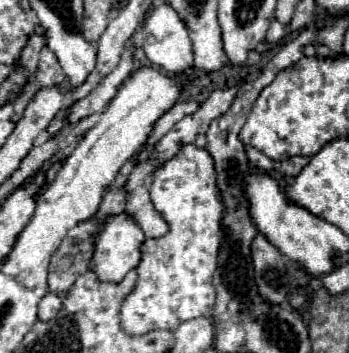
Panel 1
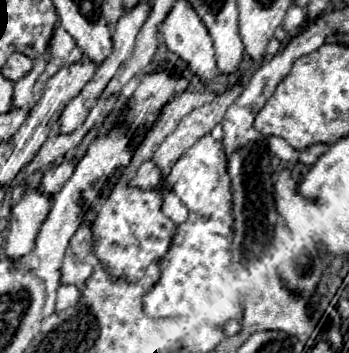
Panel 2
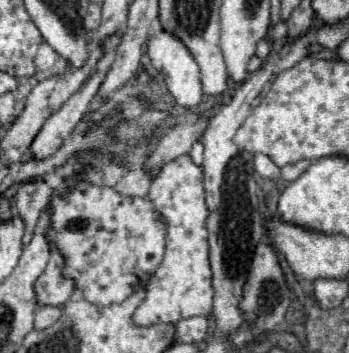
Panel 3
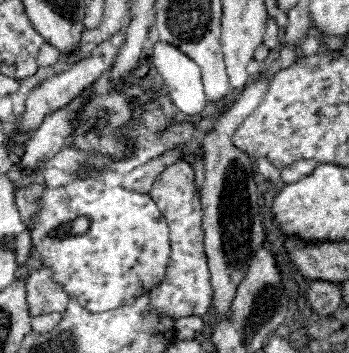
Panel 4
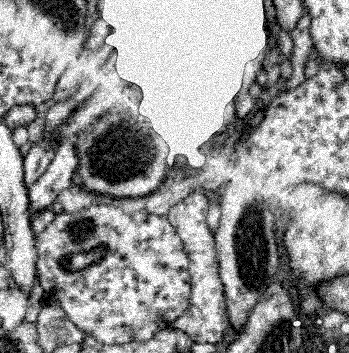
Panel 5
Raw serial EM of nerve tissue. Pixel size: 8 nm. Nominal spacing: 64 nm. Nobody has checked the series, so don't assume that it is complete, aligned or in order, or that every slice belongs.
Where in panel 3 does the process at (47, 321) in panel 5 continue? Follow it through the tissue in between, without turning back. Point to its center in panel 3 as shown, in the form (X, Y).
(53, 288)

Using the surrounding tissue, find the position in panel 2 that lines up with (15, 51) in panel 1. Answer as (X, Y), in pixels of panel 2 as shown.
(33, 37)

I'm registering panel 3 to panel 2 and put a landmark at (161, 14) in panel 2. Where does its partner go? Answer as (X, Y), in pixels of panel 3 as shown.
(143, 28)

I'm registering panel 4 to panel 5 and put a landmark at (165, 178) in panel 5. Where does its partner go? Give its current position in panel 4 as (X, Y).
(147, 151)

